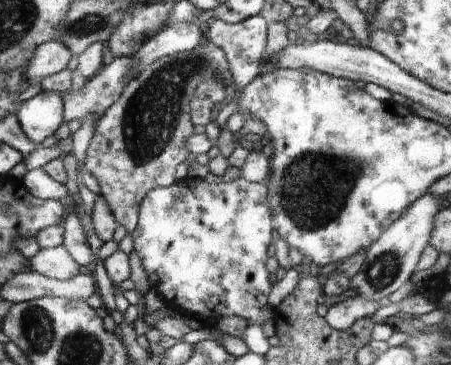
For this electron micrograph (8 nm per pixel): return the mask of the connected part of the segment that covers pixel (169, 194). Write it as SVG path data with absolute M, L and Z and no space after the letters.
M187 177L175 181L173 184L166 187L155 187L144 196L144 199L140 202L137 226L134 231L130 232L130 235L133 238L134 250L141 259L141 262L143 262L143 268L145 268L145 272L149 277L148 282L150 288L162 296L165 309L171 310L171 314L180 311L184 316L189 318L197 317L197 320L201 322L203 328L212 330L215 328L220 317L225 315L231 315L232 317L234 315L240 316L244 318L249 325L261 325L264 321L262 312L263 309L269 308L268 296L274 285L269 281L269 271L267 271L265 267L265 262L267 262L267 258L269 258L267 250L269 250L269 244L271 244L271 240L273 240L273 234L271 233L273 229L266 183L252 183L245 180L243 177L229 183L209 183L199 177Z

